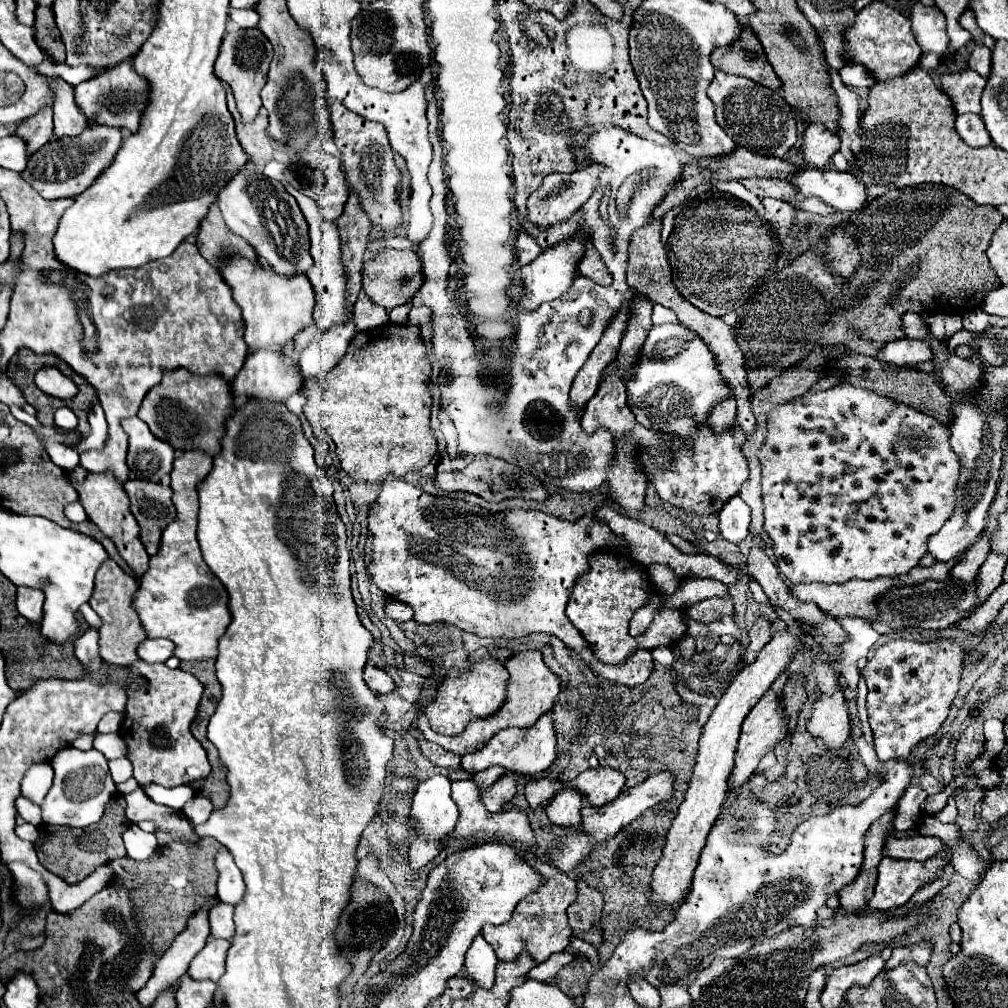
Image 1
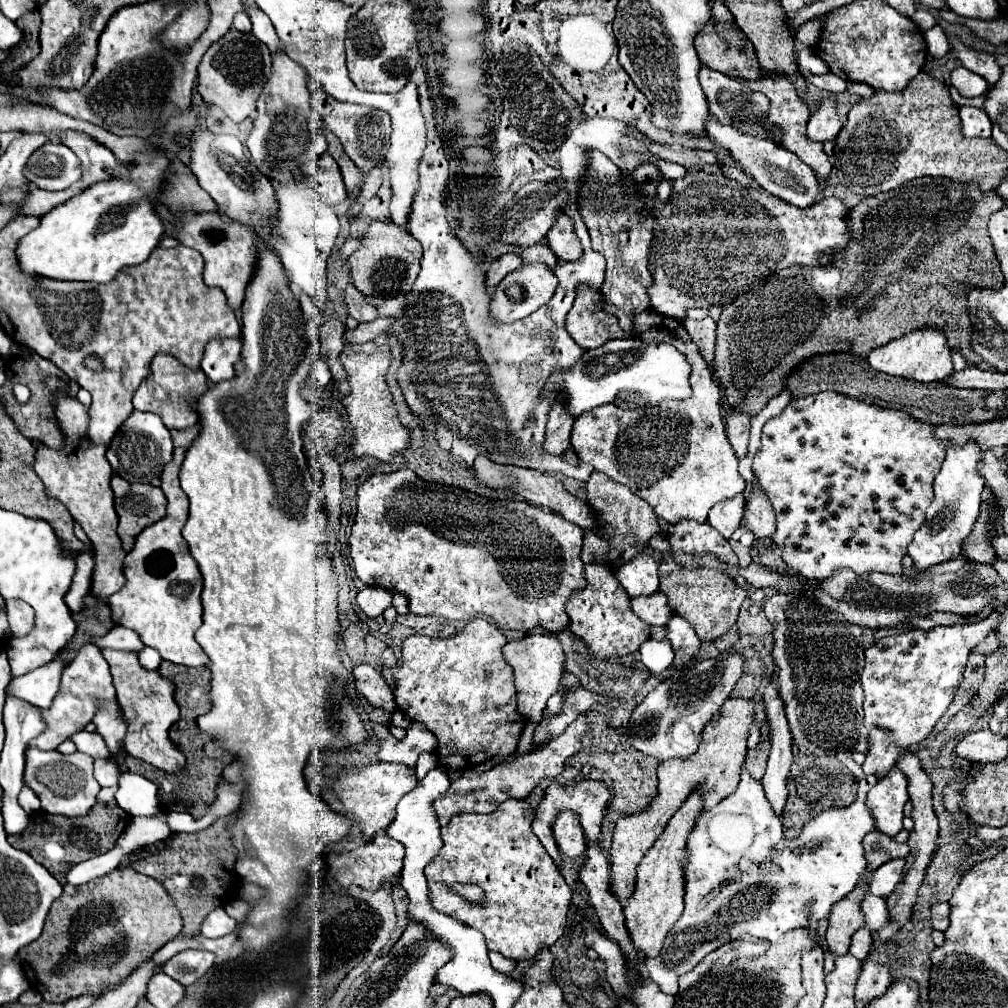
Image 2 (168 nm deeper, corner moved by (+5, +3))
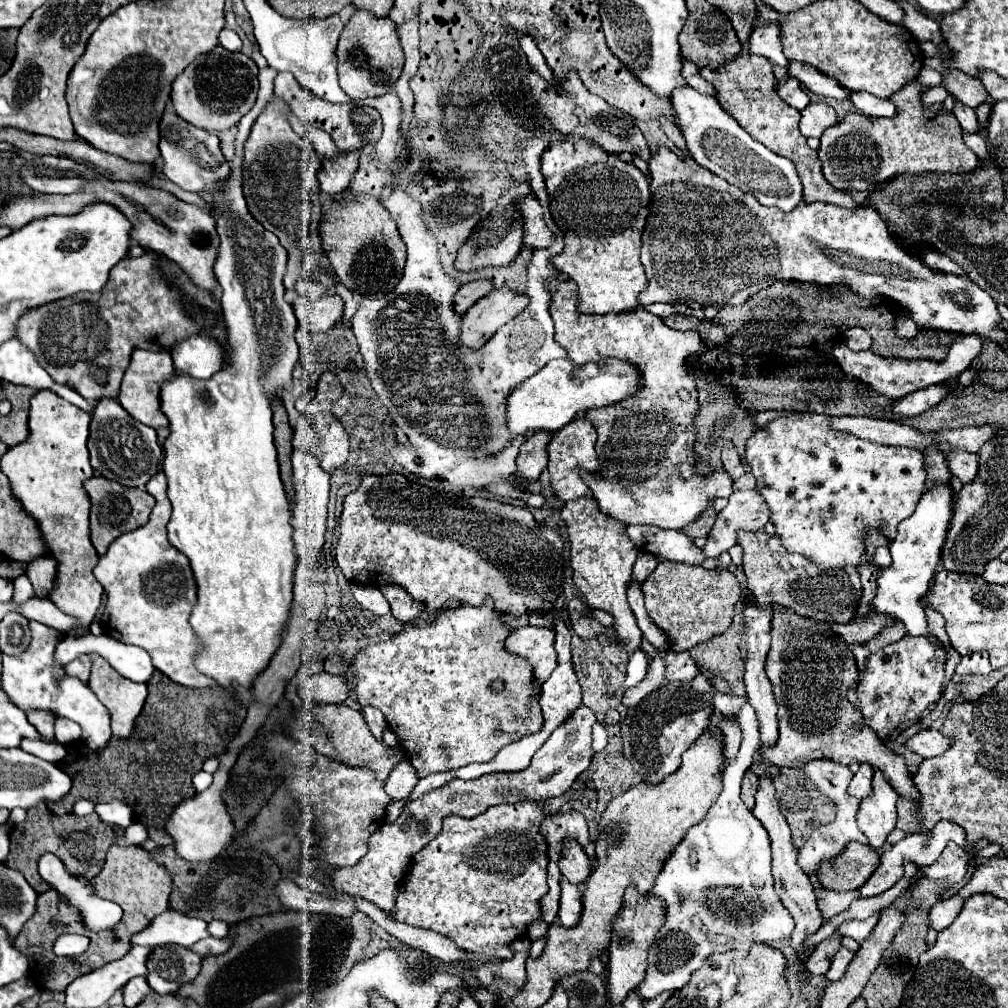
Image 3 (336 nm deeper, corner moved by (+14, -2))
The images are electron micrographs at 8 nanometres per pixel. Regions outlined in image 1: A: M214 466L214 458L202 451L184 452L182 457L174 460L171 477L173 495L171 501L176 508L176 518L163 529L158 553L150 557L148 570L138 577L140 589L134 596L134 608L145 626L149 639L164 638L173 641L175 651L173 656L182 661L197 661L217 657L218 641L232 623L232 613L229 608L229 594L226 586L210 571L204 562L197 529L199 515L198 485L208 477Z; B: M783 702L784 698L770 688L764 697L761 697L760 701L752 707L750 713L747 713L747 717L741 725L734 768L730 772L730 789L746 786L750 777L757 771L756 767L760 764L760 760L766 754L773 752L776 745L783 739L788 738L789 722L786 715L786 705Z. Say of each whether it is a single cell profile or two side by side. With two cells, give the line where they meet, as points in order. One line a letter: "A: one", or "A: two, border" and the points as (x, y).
A: one
B: one

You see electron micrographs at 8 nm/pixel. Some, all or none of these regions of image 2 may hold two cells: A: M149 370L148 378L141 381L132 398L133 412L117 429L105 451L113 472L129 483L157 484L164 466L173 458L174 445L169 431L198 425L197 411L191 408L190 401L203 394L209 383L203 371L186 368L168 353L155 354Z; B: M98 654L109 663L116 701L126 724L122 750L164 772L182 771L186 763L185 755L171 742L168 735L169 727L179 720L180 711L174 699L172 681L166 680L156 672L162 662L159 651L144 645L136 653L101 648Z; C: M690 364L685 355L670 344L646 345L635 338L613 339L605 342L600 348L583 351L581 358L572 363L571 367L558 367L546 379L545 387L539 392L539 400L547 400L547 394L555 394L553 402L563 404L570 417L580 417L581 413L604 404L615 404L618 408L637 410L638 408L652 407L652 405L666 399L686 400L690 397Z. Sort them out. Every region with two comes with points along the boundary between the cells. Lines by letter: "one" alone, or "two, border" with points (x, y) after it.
A: two, border (134, 409), (155, 413), (169, 430)
B: two, border (136, 653), (137, 663), (142, 668), (155, 670)
C: one

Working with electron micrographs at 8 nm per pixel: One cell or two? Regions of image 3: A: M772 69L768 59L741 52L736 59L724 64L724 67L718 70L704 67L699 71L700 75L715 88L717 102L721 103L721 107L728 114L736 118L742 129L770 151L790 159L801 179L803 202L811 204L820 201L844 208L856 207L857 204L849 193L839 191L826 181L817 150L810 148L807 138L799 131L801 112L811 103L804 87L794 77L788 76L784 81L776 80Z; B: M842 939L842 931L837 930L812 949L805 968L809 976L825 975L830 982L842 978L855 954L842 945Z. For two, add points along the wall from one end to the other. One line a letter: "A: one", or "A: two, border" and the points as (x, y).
A: two, border (778, 80), (777, 92), (800, 112)
B: two, border (843, 946), (831, 958), (830, 965), (825, 974)

